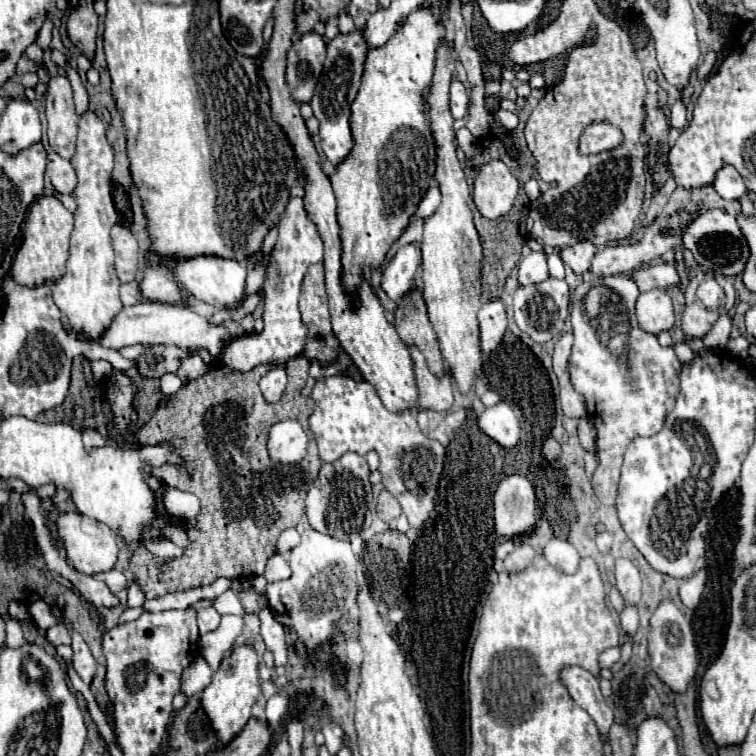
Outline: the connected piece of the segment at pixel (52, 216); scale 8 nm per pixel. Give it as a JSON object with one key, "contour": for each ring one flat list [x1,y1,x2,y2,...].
{"contour":[[40,195,28,209,28,219,24,225,24,243,16,253,12,263,12,279,26,287,36,287,36,283,56,281,66,267,68,259,68,239,74,227,74,215,54,197]]}

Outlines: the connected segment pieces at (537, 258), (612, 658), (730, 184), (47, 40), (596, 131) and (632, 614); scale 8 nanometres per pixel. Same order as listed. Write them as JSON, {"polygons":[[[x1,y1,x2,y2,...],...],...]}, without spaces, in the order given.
{"polygons":[[[528,253,520,265,518,265,518,281,520,285,536,285,546,281,548,275,548,265,546,265,546,255,544,253]],[[610,647,610,649,606,649,606,651,600,653,600,657,598,657,598,665,608,669,608,667,612,667,618,659,620,659,620,647]],[[724,165,714,179,714,189,726,199,726,201,736,201,742,197,742,193,746,191,744,179,742,175,736,171,736,167,732,165]],[[46,15,46,23,42,25,41,30,38,33,36,43,42,48,47,49,52,40,52,29,54,27,53,15]],[[610,123,588,125,580,137,582,153,600,153,618,145,620,145,620,131,616,131,616,127,612,127]],[[628,607,620,613,620,627,624,629,626,635,634,635,636,627,638,627,638,611,636,607]]]}

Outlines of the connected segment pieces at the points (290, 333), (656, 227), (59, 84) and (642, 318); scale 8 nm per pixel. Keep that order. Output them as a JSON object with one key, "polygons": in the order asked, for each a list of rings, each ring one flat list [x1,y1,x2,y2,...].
{"polygons":[[[298,197,290,199,288,209,286,209,280,225,278,225,278,231,280,231,280,237,274,245,268,277,262,285,264,305,266,305,264,307,264,317,262,317,264,319,264,331,232,339,220,355,224,365,228,365,232,369,238,369,238,371,250,371,260,363,270,363,270,361,278,363,276,369,272,369,268,375,264,375,260,379,260,389,262,389,262,395,268,403,280,401,280,397,286,389,286,371,284,371,282,363,286,363,288,359,300,355,302,349,304,349,306,327,300,319,300,309,298,309,302,277,304,277,306,269,312,263,322,261,322,253,324,253,320,233,318,233,316,225,312,223,312,219,308,217,308,213,304,209,304,201,298,199]],[[678,209,672,215,660,215,654,219,654,223,646,229,646,233,642,235,640,241,632,243,632,245,610,245,610,247,602,247,596,255,594,255,594,275,620,275,620,273,628,273,632,269,638,269,646,263,652,263,654,259,658,259,660,255,664,255,670,249,676,249,682,245,682,235,684,229,690,225,690,221,696,217,698,213,688,213,684,209]],[[52,77,46,93,46,117,48,117,48,141,50,147,64,159,74,157,78,115,74,111,72,87,66,77]],[[660,289,642,293,636,301,636,317,638,317,640,329,652,335,668,331,674,325,674,311,672,311,670,295]]]}

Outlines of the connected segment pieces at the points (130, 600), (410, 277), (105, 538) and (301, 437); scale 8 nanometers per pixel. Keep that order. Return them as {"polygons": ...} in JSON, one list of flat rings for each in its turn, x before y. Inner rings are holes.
{"polygons":[[[134,580,128,587,128,595,126,601,127,608,136,608,144,604,146,598,140,587,134,583]],[[406,245,398,249,396,257,382,273,382,289,392,301,400,301,404,295,414,291,418,279,420,257,414,245]],[[58,513,54,519,54,527,58,539,68,553,68,561,74,565,76,571,94,575,100,571,110,571,116,565,120,553,120,539,116,539,116,535,112,535,106,525,96,523,94,519,88,519,80,513]],[[288,419,272,425,268,439,268,453,276,463,298,463,306,455,308,437,300,423],[282,433,282,435,272,435]]]}

